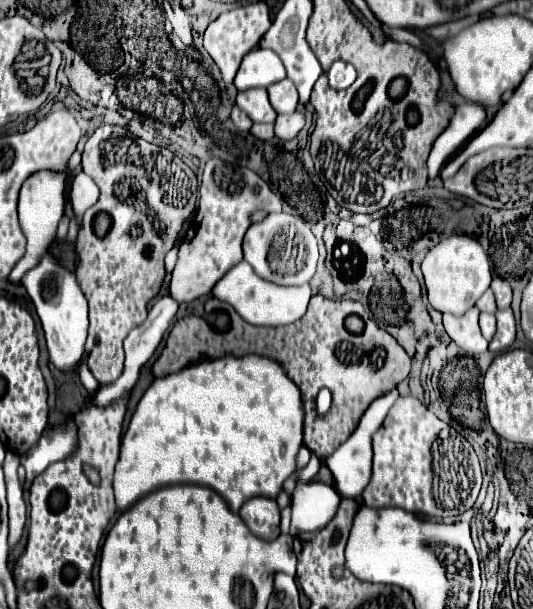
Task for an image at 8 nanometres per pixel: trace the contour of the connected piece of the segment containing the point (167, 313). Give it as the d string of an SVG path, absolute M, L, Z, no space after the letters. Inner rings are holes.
M165 295L165 297L159 297L159 299L157 299L157 303L153 305L153 309L149 311L149 317L145 319L145 323L139 325L139 327L135 327L135 329L127 335L127 339L125 339L125 373L119 377L119 381L115 381L115 383L111 383L111 385L103 385L103 387L97 391L97 395L95 395L95 399L93 399L95 405L109 405L111 401L123 397L123 395L137 383L141 367L151 359L153 351L157 349L159 341L163 339L163 333L167 331L169 323L173 321L177 309L179 309L179 303L177 303L171 295Z

